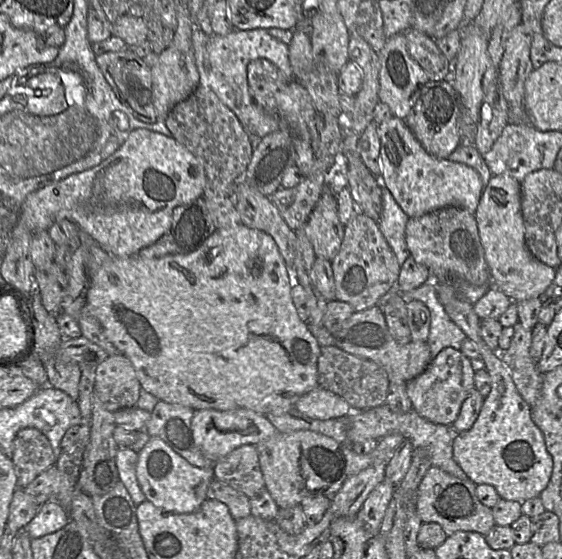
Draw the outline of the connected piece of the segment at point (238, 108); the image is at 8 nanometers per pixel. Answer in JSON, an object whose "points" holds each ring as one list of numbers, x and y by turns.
{"points":[[194,27,192,45,200,85,211,89,221,102,234,112,249,136,264,137,276,131,277,121,259,110,253,103,248,83,247,65,255,59,272,62,287,79,295,79,289,61,288,45,271,36,266,29,234,30,227,35,207,35]]}

